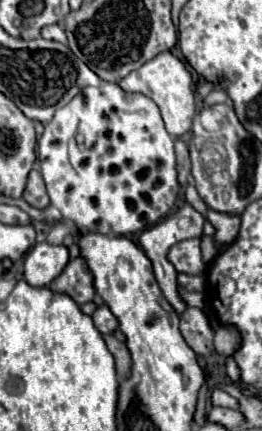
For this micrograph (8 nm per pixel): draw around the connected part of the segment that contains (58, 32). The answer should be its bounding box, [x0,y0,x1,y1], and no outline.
[42,24,66,42]

